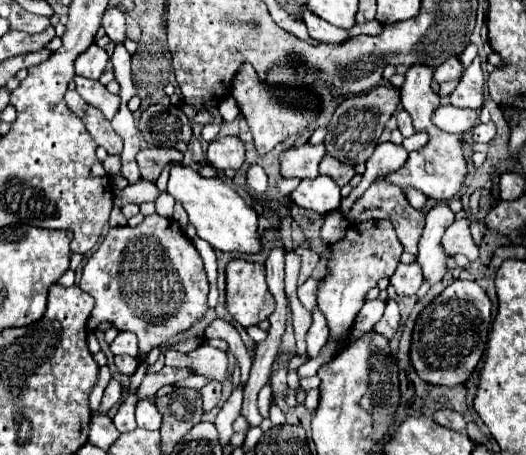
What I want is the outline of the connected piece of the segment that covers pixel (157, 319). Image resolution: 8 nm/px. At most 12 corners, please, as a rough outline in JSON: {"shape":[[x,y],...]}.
{"shape":[[174,220],[110,228],[82,270],[112,322],[162,348],[208,310]]}

